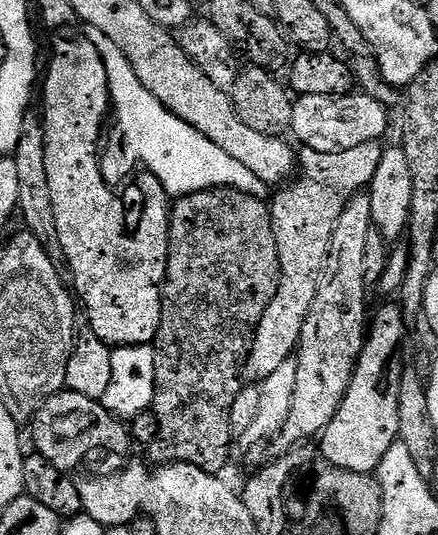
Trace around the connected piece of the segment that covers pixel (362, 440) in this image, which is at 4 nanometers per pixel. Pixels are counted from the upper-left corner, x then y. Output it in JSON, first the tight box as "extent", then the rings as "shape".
{"extent":[319,305,405,474],"shape":[[[400,305],[381,306],[377,315],[372,315],[367,326],[365,347],[357,361],[351,384],[327,428],[321,431],[319,454],[330,466],[347,468],[347,472],[373,474],[379,468],[387,448],[398,442],[399,432],[399,380],[401,363],[401,341],[405,338],[405,313]]]}

